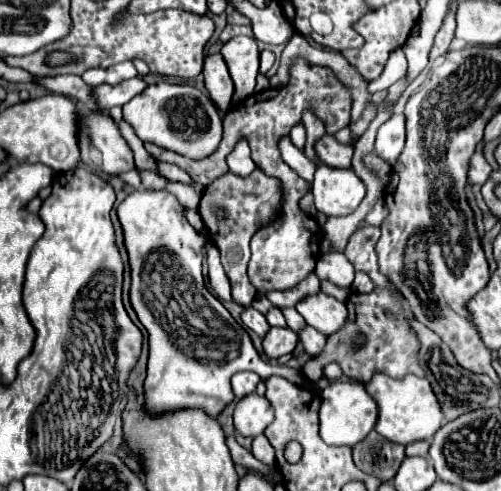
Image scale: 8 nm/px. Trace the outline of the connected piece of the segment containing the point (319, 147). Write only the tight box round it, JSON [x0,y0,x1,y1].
[315,135,353,169]

